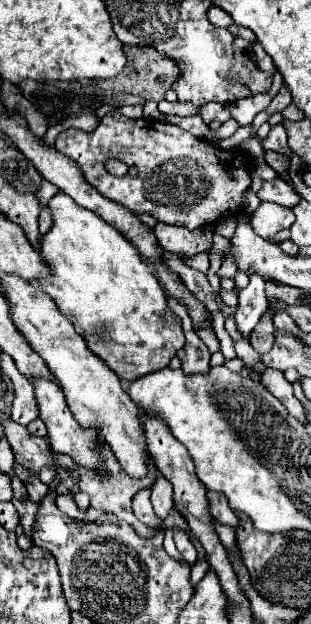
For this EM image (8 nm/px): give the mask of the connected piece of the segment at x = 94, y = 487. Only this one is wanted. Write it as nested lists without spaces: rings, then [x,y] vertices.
[[[103,444],[103,448],[101,448],[101,452],[105,454],[105,466],[109,466],[109,478],[97,478],[97,474],[93,474],[93,470],[77,468],[77,478],[81,478],[81,480],[77,482],[77,486],[79,486],[81,492],[89,492],[89,496],[91,496],[91,506],[89,506],[87,512],[91,512],[93,518],[99,518],[99,516],[103,516],[103,514],[115,514],[117,518],[129,522],[129,524],[131,524],[141,536],[145,536],[145,538],[153,538],[157,532],[165,532],[165,526],[157,526],[157,528],[143,526],[143,524],[135,518],[135,514],[133,514],[133,510],[131,510],[131,498],[137,494],[137,490],[153,486],[153,474],[149,474],[149,478],[141,478],[141,480],[129,478],[129,476],[125,474],[125,470],[121,470],[119,462],[113,458],[111,450],[109,450],[105,444]]]

